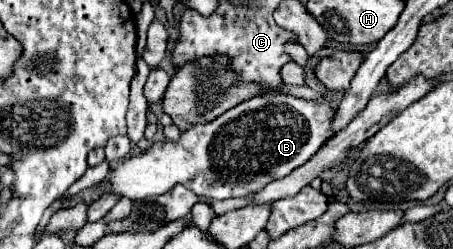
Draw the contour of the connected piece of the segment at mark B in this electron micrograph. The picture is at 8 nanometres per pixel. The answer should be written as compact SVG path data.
M287 94L255 96L227 110L211 124L197 124L195 128L189 128L187 132L183 132L179 142L161 140L155 142L141 156L125 160L123 164L111 170L111 190L133 200L143 200L149 196L159 196L163 192L169 192L175 184L183 184L185 188L193 190L197 196L205 196L213 200L247 196L251 192L259 192L263 184L267 186L269 182L279 180L289 172L293 172L295 168L299 168L301 164L305 164L331 136L329 134L331 118L333 118L333 108L317 100L301 100Z

